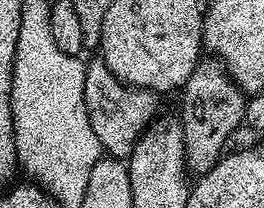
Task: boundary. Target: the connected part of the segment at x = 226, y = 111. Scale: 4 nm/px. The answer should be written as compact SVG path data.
M218 59L200 60L191 78L183 84L181 96L183 106L177 110L177 116L183 125L187 167L192 174L202 175L209 172L224 156L228 148L227 140L234 135L239 124L244 124L248 98L232 81L227 68Z

